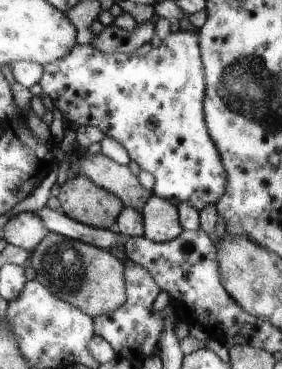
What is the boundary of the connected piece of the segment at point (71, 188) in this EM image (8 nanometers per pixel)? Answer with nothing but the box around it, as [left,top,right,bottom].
[57,175,122,229]

